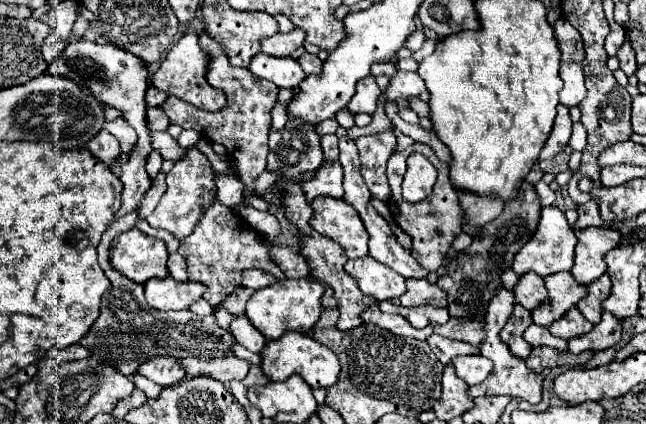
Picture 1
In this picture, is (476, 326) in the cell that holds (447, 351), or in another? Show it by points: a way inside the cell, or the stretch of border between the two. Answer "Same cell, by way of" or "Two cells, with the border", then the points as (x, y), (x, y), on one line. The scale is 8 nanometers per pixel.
Two cells, with the border (434, 333), (437, 333), (438, 335), (453, 340), (457, 339), (458, 341), (465, 341), (466, 343), (471, 343), (472, 345), (479, 346)

